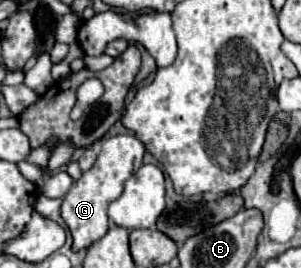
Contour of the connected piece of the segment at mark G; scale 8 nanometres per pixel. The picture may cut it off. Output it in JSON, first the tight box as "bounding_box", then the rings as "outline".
{"bounding_box":[60,134,146,252],"outline":[[[118,134],[118,136],[106,138],[102,142],[98,160],[96,160],[94,148],[84,150],[82,158],[78,160],[84,174],[78,182],[72,184],[72,188],[68,190],[68,194],[62,200],[62,208],[60,208],[60,216],[72,234],[74,252],[78,252],[82,248],[90,248],[96,240],[100,240],[106,234],[106,230],[108,230],[106,210],[122,194],[124,182],[134,174],[134,162],[140,160],[140,156],[144,156],[144,152],[146,152],[144,144],[132,134]]]}

